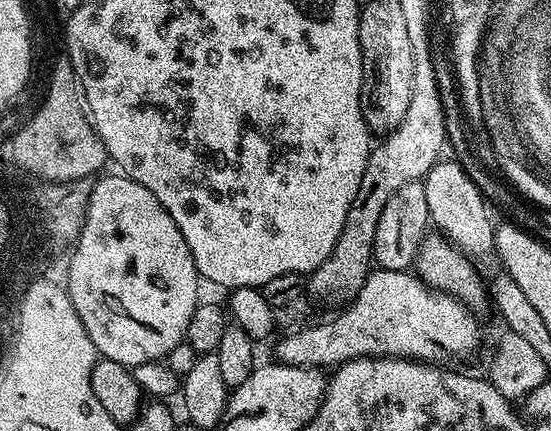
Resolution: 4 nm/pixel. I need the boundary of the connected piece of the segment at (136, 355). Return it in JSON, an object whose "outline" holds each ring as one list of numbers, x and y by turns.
{"outline":[[122,173,114,174,104,174,104,179,91,188,87,217,70,252,72,263,65,267,65,286,96,352,102,358,112,359,130,369,145,365,145,361,166,360,170,351,184,342,189,317,193,317,193,309,201,299,201,280,189,253,189,245,185,245,181,229,177,229,177,221,169,217,161,201,157,201,145,185]]}

